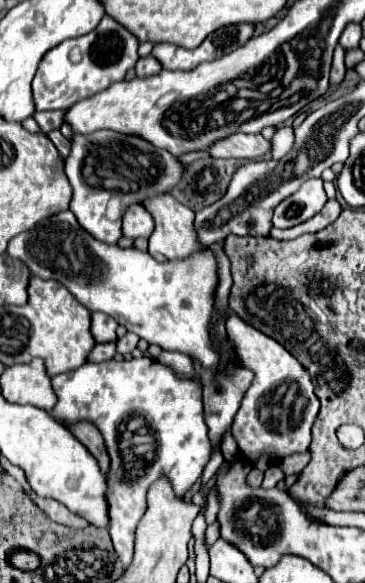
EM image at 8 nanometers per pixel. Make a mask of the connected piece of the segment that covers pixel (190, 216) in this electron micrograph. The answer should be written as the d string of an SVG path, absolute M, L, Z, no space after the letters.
M162 195L160 199L152 199L152 203L144 205L152 217L154 217L154 233L150 237L150 245L148 245L148 253L158 259L158 261L176 261L176 259L188 259L190 255L194 255L196 251L206 249L196 233L194 227L194 211L182 203L178 203L172 195Z

